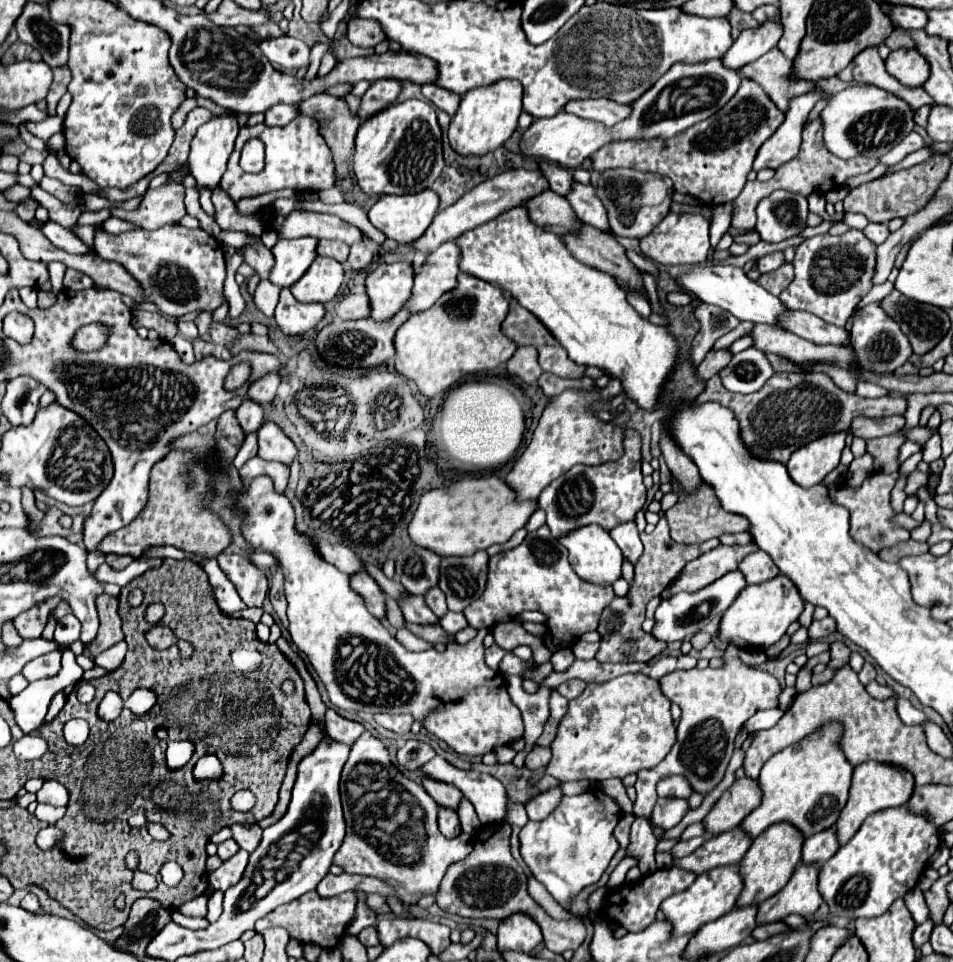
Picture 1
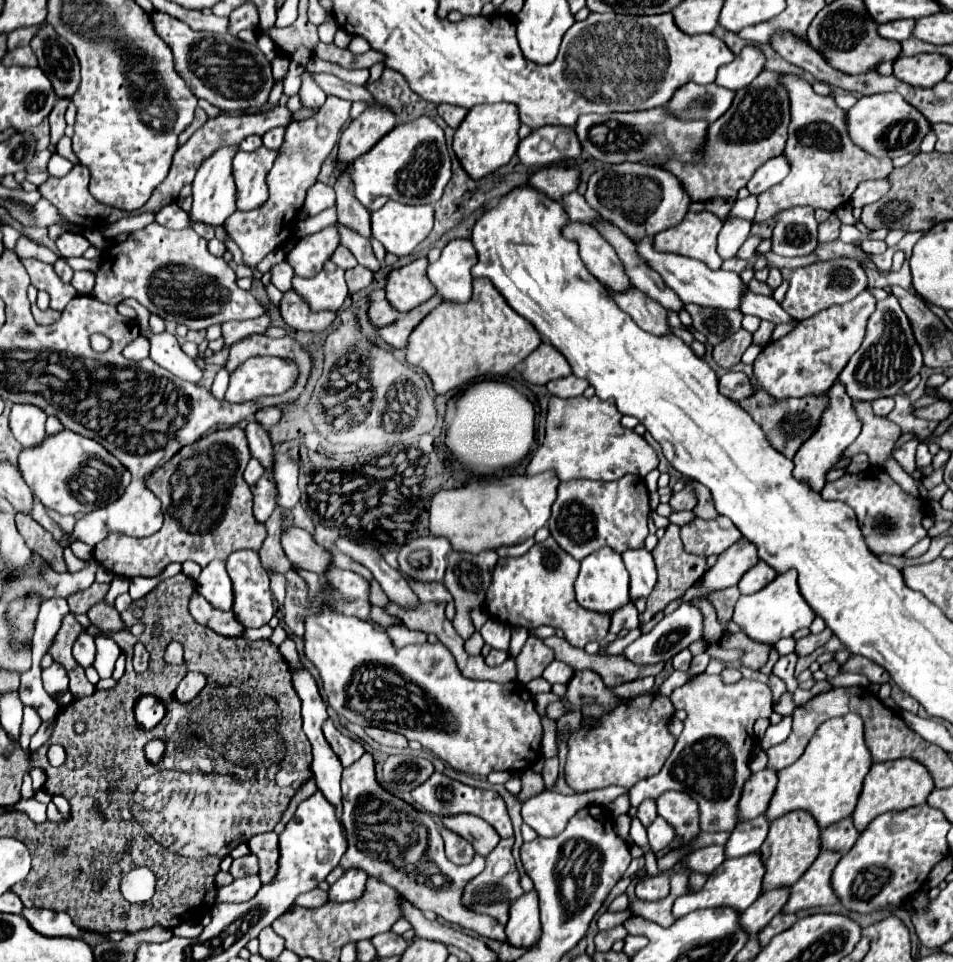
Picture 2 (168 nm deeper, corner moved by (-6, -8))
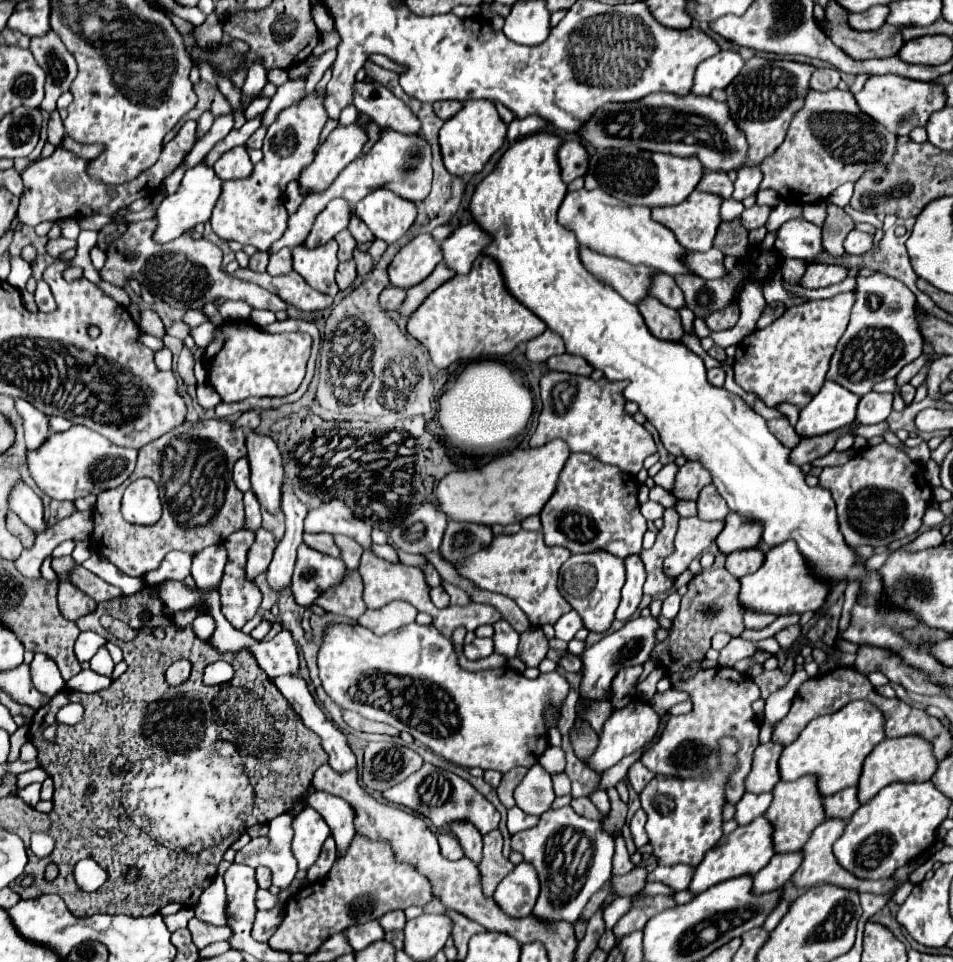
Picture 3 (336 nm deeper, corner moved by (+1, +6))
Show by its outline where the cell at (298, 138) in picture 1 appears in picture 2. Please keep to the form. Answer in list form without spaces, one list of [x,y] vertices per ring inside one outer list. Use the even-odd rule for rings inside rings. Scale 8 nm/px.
[[[257,148],[255,152],[237,152],[233,158],[233,178],[237,184],[237,210],[259,208],[267,200],[265,176],[279,150]]]

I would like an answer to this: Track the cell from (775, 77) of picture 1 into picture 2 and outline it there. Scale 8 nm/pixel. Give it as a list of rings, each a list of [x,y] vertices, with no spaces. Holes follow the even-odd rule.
[[[783,74],[781,82],[787,86],[791,98],[789,140],[783,152],[783,156],[789,160],[791,172],[783,182],[775,184],[757,198],[757,222],[763,222],[793,206],[810,206],[833,212],[841,204],[849,202],[859,182],[887,178],[887,174],[893,170],[891,158],[877,158],[853,144],[847,132],[847,114],[831,96],[815,94],[811,84],[793,74]]]

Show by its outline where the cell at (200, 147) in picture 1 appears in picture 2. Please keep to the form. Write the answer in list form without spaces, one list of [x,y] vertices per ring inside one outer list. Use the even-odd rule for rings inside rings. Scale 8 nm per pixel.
[[[223,146],[211,158],[207,158],[193,180],[193,206],[189,210],[189,222],[203,222],[209,226],[223,226],[223,222],[237,210],[235,206],[235,182],[231,174],[231,160],[237,146]]]

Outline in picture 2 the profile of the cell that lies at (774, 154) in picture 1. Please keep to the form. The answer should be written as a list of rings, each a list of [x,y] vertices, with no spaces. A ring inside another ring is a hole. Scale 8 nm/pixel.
[[[783,156],[771,158],[771,162],[767,162],[765,166],[761,166],[761,168],[753,174],[753,178],[747,182],[747,190],[749,190],[749,194],[757,196],[757,194],[769,190],[771,186],[775,186],[777,182],[781,182],[787,174],[789,174],[787,160],[785,160]]]

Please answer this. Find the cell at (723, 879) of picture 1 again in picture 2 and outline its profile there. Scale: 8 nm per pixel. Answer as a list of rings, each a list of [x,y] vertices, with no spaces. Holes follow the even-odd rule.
[[[759,852],[741,856],[741,858],[727,858],[721,866],[715,868],[715,872],[709,874],[705,886],[699,892],[693,892],[675,900],[673,916],[681,918],[693,910],[711,908],[711,906],[731,906],[737,912],[743,912],[763,894],[763,874],[765,874],[765,864]]]

